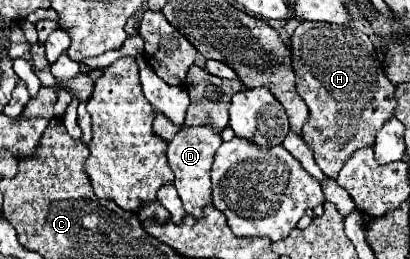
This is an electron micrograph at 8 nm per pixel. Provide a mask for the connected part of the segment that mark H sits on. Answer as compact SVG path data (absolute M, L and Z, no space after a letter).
M300 22L290 38L296 90L310 110L302 138L328 178L336 178L352 152L374 144L376 132L394 116L394 86L386 78L372 40L344 24Z

